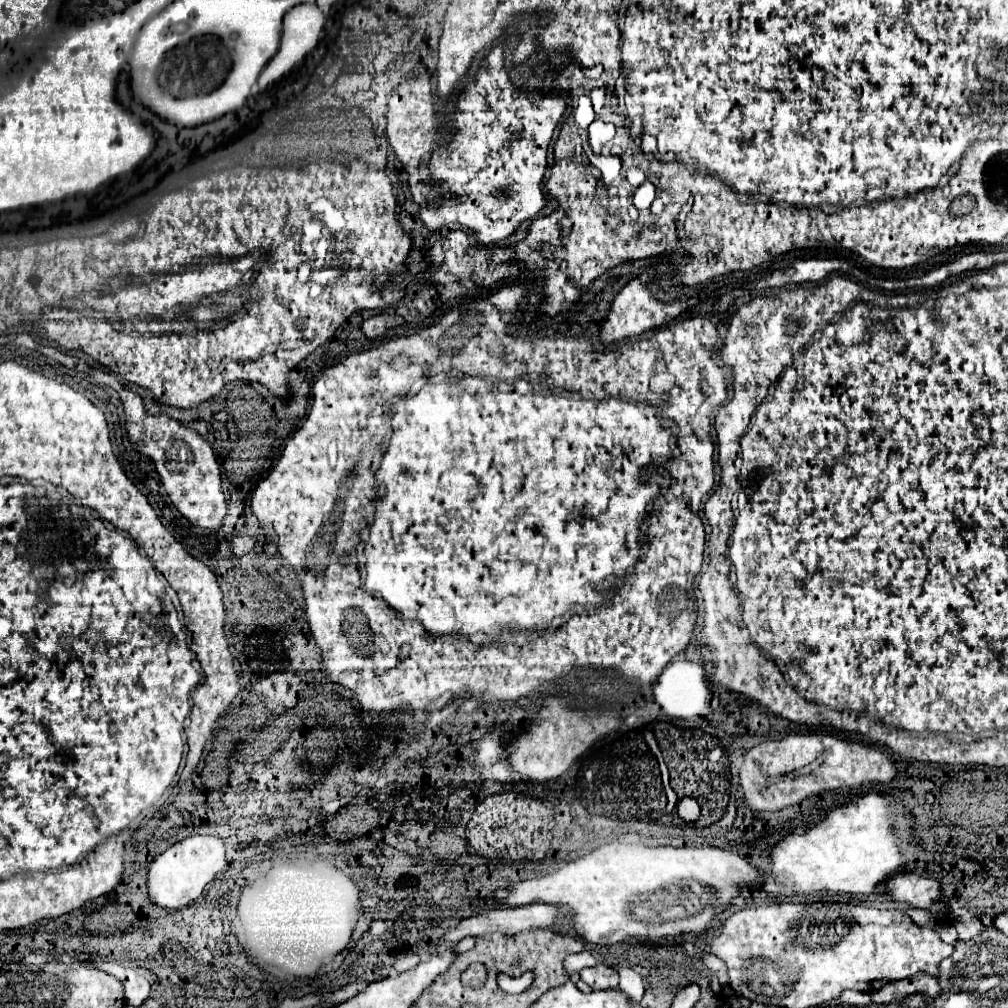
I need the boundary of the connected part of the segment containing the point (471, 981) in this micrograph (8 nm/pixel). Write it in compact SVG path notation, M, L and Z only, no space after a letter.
M474 963L470 965L464 973L462 973L462 983L464 985L470 985L470 987L482 987L484 981L488 977L488 971L482 963Z

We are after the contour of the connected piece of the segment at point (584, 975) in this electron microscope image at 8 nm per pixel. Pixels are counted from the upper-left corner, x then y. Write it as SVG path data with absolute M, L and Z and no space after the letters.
M604 963L580 971L580 979L584 983L588 983L592 989L618 987L618 972Z

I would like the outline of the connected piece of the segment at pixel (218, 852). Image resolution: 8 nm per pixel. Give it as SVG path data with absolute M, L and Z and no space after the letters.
M192 835L182 839L180 843L166 849L162 855L156 857L156 861L150 865L148 873L148 893L152 903L166 907L166 909L178 909L194 899L198 899L204 891L204 887L226 867L226 845L216 835Z

